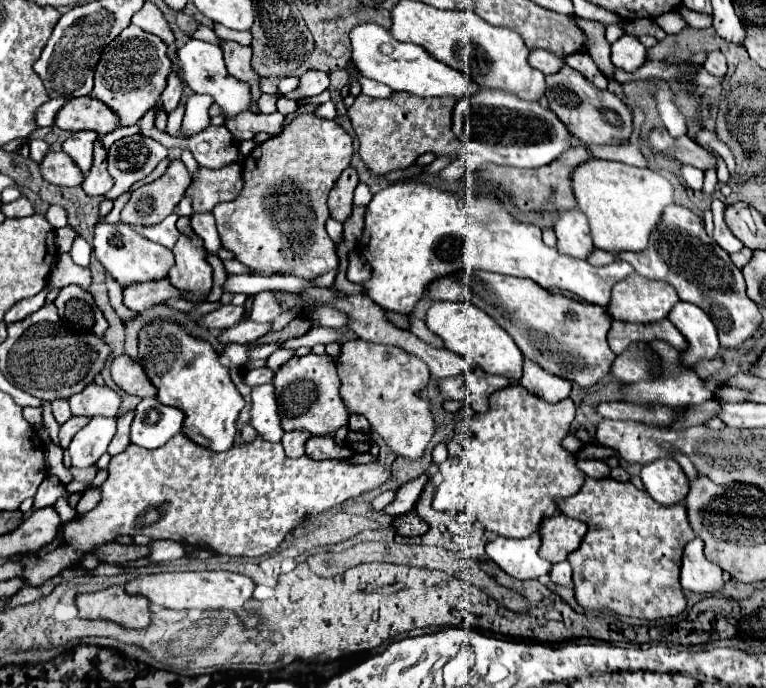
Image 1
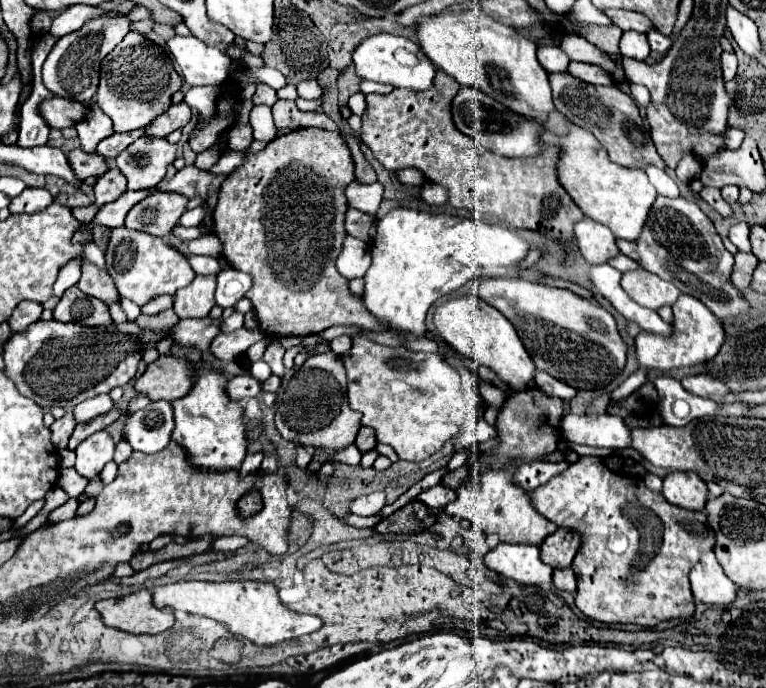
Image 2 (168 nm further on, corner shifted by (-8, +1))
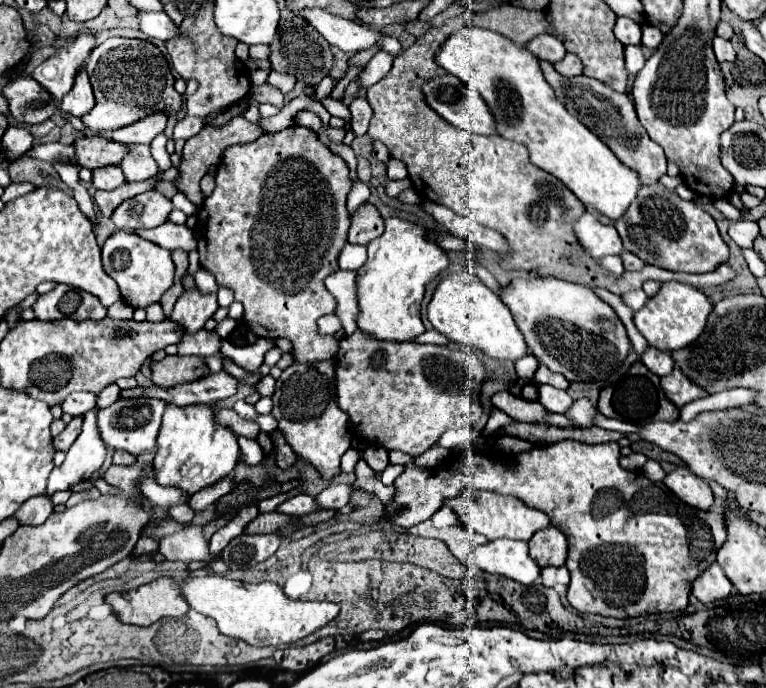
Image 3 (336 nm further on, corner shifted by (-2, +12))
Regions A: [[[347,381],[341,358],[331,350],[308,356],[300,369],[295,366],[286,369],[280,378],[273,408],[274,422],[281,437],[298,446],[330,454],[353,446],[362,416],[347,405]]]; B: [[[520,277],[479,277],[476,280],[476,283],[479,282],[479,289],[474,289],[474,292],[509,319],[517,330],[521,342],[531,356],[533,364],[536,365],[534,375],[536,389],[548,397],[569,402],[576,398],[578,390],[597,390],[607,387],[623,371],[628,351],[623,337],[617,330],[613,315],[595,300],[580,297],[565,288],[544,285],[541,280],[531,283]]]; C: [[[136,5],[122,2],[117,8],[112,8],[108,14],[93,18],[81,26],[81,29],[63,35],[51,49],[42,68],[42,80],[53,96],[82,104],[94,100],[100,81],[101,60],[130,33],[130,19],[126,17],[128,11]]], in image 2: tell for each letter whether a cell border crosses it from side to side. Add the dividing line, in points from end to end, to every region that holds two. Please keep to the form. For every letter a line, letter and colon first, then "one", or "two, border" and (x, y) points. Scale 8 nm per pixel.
A: one
B: two, border (536, 370), (544, 370), (577, 390)
C: one

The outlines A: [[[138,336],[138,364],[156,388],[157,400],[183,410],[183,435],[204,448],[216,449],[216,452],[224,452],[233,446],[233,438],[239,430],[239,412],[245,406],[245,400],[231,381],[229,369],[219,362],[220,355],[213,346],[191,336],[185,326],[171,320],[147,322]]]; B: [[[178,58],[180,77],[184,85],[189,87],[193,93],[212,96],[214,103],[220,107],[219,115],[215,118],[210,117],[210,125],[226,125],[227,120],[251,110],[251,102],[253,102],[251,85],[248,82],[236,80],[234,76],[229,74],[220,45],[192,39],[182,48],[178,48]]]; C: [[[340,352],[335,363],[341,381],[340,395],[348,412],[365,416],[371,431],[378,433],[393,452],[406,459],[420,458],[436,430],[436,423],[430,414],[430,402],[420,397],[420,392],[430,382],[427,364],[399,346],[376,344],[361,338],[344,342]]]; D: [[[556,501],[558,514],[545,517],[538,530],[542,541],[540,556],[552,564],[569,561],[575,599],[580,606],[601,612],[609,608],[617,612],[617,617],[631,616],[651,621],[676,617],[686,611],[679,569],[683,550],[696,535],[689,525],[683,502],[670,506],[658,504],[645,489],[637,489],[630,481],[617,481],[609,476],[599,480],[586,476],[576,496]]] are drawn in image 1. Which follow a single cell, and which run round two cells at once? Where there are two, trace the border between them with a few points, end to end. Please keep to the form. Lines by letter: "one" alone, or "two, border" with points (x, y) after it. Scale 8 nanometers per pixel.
A: one
B: one
C: one
D: two, border (558, 513), (580, 519), (587, 526), (580, 544), (567, 557), (568, 559)

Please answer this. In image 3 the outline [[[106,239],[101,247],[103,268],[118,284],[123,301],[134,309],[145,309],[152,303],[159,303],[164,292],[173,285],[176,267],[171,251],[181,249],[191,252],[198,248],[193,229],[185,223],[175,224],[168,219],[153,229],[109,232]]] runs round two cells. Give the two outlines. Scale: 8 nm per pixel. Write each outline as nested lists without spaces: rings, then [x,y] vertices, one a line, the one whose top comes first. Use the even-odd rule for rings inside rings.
[[[168,219],[167,222],[156,226],[156,228],[138,229],[134,233],[170,251],[181,249],[185,252],[191,252],[198,248],[193,229],[185,223],[175,224],[175,222],[170,222]]]
[[[119,229],[115,234],[109,232],[105,244],[101,247],[102,265],[108,276],[111,276],[118,284],[121,297],[124,302],[134,309],[145,309],[152,303],[159,303],[161,296],[168,288],[173,285],[175,280],[175,264],[171,259],[171,251],[161,248],[158,244],[145,240],[134,232],[123,231]]]

